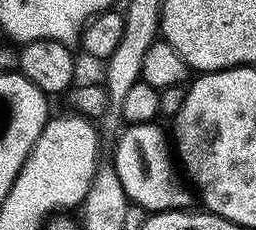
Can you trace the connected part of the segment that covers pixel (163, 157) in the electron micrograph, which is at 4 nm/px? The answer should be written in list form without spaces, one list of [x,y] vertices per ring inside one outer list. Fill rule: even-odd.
[[[150,122],[127,125],[117,139],[119,142],[112,164],[122,180],[123,190],[133,205],[149,213],[187,209],[191,205],[190,196],[178,182],[167,133],[163,133],[159,126]]]

